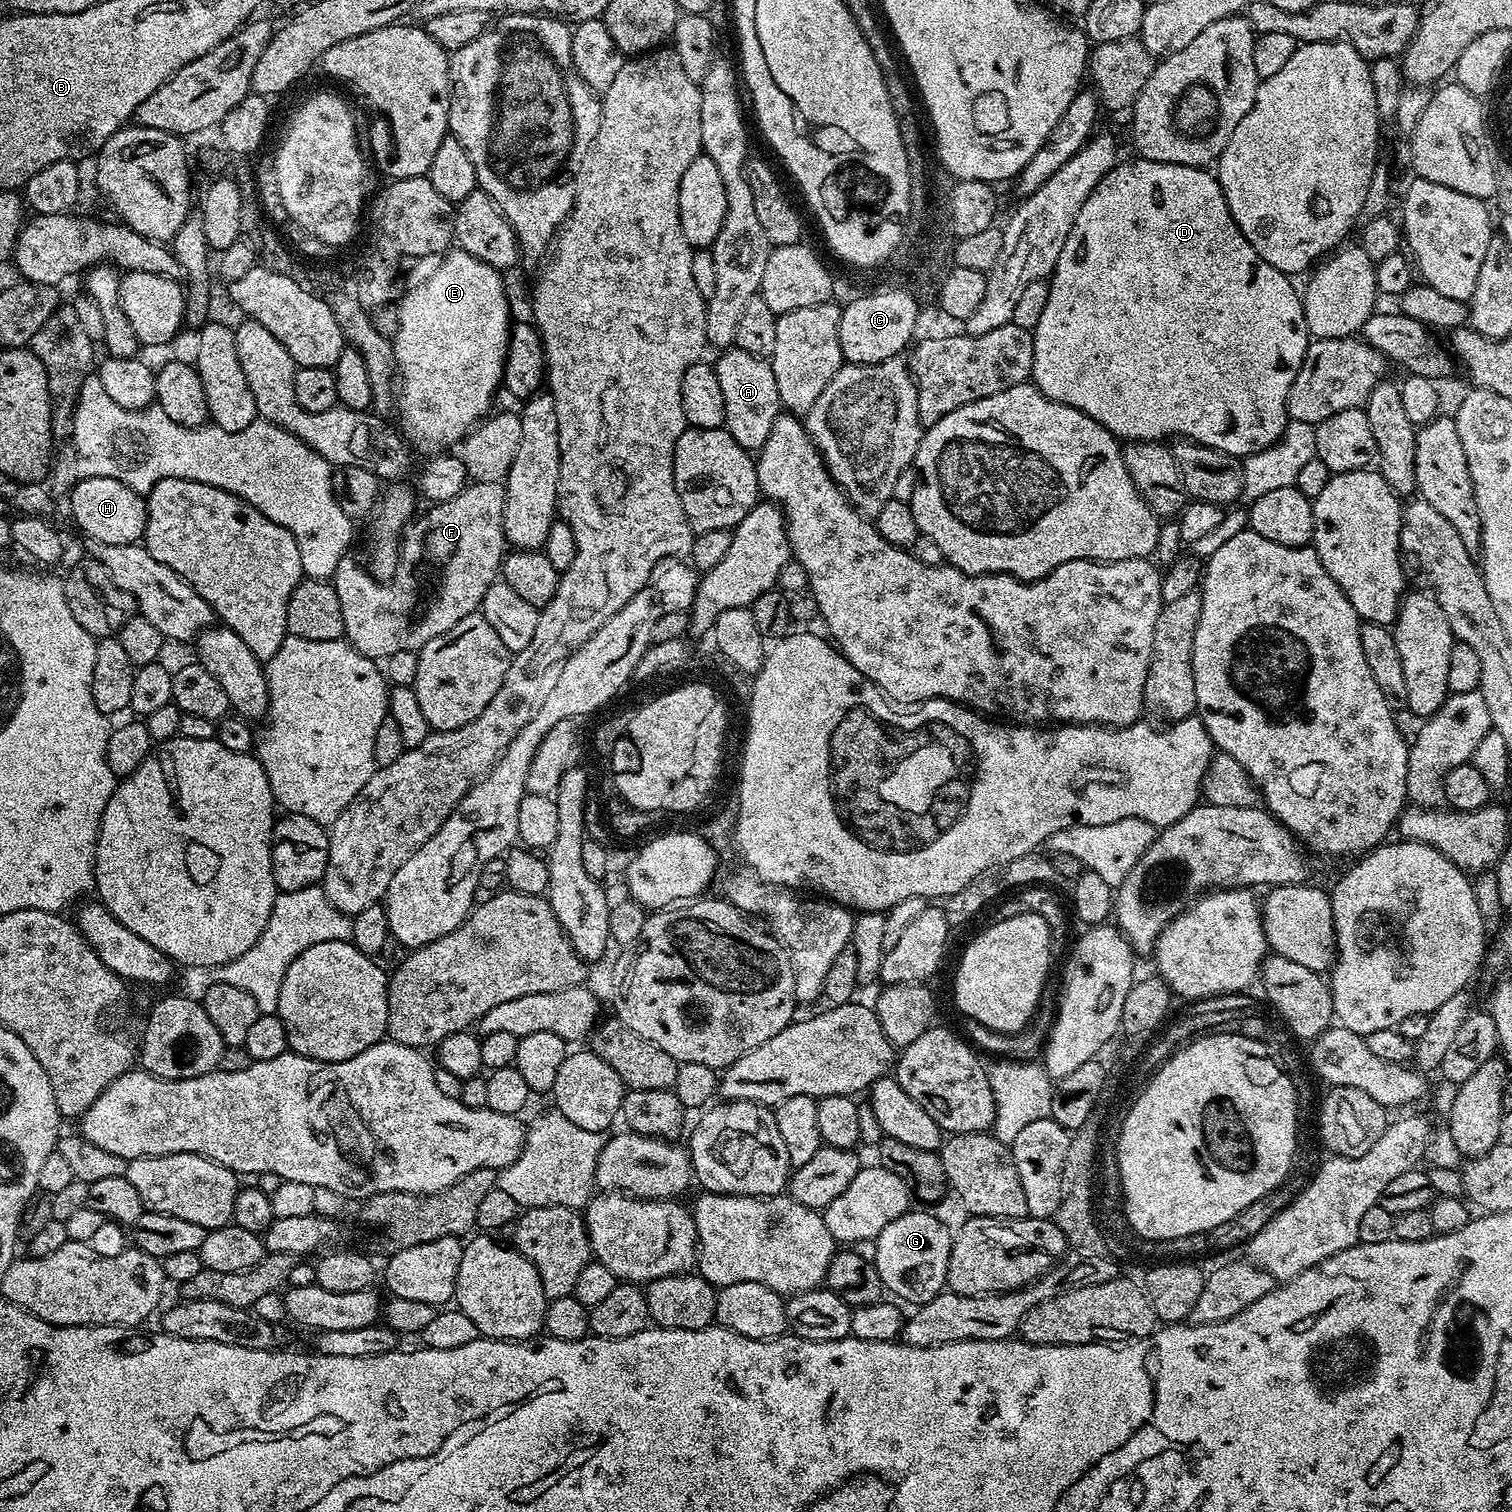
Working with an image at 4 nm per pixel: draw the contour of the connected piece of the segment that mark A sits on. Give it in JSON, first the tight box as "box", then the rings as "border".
{"box":[714,346,782,450],"border":[[[729,346],[714,360],[718,383],[722,386],[722,399],[726,401],[724,427],[728,429],[738,446],[749,450],[759,450],[770,438],[775,420],[782,415],[782,405],[778,398],[778,382],[774,382],[774,370],[767,359],[750,354],[746,350]]]}

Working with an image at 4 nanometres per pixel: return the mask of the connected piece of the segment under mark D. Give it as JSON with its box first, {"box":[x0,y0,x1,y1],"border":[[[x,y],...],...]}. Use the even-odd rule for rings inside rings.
{"box":[1030,158,1310,458],"border":[[[1143,158],[1135,159],[1130,161],[1129,164],[1120,162],[1117,163],[1116,167],[1111,168],[1106,174],[1106,178],[1102,178],[1102,182],[1090,194],[1090,198],[1086,198],[1082,210],[1078,210],[1078,218],[1074,222],[1074,226],[1062,246],[1062,254],[1058,254],[1058,262],[1054,266],[1052,275],[1048,280],[1050,298],[1046,300],[1046,310],[1042,310],[1042,318],[1038,318],[1038,326],[1032,332],[1032,337],[1034,338],[1034,366],[1032,367],[1030,377],[1031,383],[1035,384],[1036,389],[1046,398],[1082,410],[1090,418],[1094,418],[1094,422],[1098,422],[1106,430],[1110,430],[1113,436],[1124,442],[1131,442],[1133,440],[1164,442],[1169,439],[1167,436],[1172,436],[1171,438],[1183,438],[1196,444],[1204,444],[1206,447],[1225,452],[1237,458],[1245,458],[1255,454],[1255,452],[1264,451],[1280,440],[1284,428],[1288,425],[1290,419],[1288,415],[1290,386],[1294,386],[1294,378],[1302,366],[1302,358],[1306,354],[1310,343],[1306,318],[1304,317],[1304,301],[1301,293],[1298,291],[1298,288],[1295,288],[1288,281],[1291,280],[1289,273],[1279,272],[1277,268],[1270,266],[1270,262],[1266,262],[1266,258],[1262,258],[1258,254],[1258,250],[1254,250],[1254,246],[1250,246],[1250,242],[1246,242],[1242,230],[1238,230],[1238,226],[1230,214],[1230,206],[1222,194],[1220,181],[1213,173],[1211,176],[1211,171],[1203,168],[1167,164],[1166,162],[1154,162],[1153,160],[1145,160]]]}

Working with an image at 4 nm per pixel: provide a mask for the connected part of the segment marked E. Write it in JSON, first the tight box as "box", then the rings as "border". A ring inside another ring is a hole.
{"box":[391,246,514,454],"border":[[[458,246],[429,264],[432,265],[413,278],[408,293],[406,290],[398,301],[398,332],[391,338],[398,377],[394,408],[397,413],[400,411],[398,428],[403,439],[417,453],[440,454],[451,449],[451,444],[459,445],[489,415],[492,395],[502,388],[508,333],[514,316],[508,313],[508,292],[500,277],[501,269],[474,258],[474,254],[466,254]]]}

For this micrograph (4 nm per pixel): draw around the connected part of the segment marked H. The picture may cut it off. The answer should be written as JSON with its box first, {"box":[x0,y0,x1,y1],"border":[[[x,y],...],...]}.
{"box":[66,476,148,544],"border":[[[86,476],[77,479],[66,503],[72,511],[72,520],[98,544],[135,544],[143,541],[148,517],[148,505],[141,493],[130,490],[118,478]]]}

